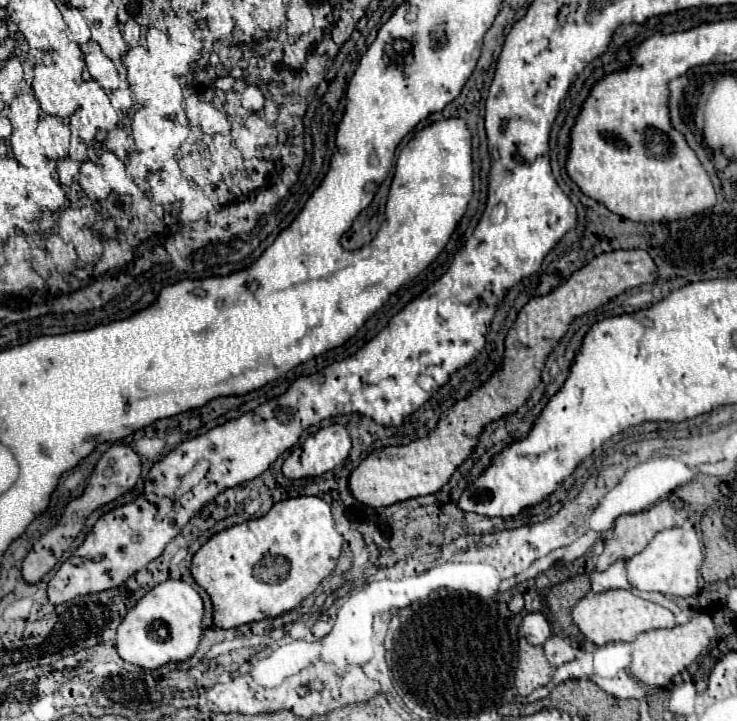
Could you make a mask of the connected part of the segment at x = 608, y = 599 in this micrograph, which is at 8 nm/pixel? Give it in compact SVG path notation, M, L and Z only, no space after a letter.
M608 590L602 594L588 592L572 610L572 618L580 632L594 642L596 646L604 646L608 642L632 642L638 634L646 630L656 630L656 628L674 628L676 620L674 614L658 606L654 602L642 600L634 596L630 590Z

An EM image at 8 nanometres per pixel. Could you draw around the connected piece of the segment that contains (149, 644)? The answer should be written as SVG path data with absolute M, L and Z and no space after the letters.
M166 580L152 588L118 626L116 648L124 662L156 670L170 662L186 662L198 650L202 640L204 602L200 594L186 582Z

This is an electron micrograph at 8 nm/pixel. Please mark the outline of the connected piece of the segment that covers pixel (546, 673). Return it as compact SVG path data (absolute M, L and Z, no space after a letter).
M520 640L518 650L518 670L516 670L516 690L520 696L528 696L540 686L546 686L552 678L552 666L548 664L544 650L540 646Z

